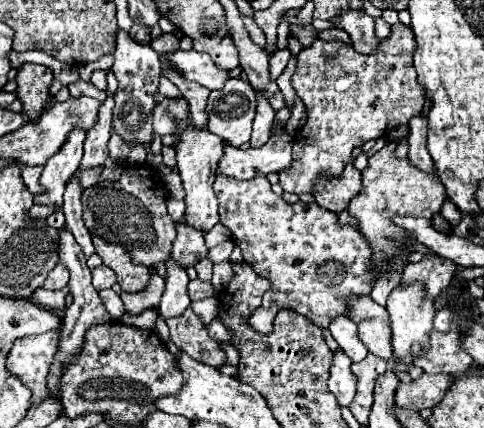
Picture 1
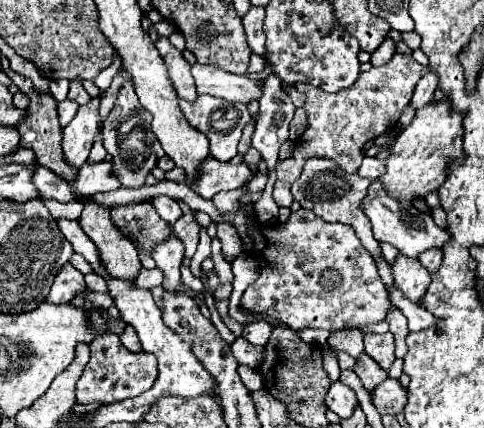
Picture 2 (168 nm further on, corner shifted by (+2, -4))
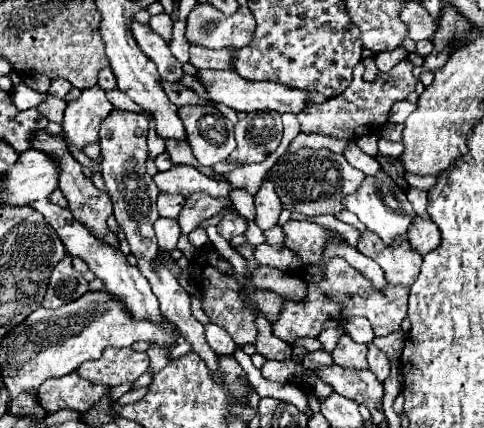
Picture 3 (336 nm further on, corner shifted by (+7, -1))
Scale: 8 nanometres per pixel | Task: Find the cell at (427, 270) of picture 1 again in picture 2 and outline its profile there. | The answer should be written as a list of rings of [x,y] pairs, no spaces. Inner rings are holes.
[[[433,248],[433,250],[429,250],[429,252],[423,252],[423,254],[419,256],[419,262],[421,262],[429,272],[437,272],[439,266],[441,266],[441,262],[443,262],[443,252],[437,250],[437,248]]]

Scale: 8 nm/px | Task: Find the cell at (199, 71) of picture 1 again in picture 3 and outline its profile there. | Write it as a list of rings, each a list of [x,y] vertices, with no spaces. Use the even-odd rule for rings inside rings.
[[[204,69],[198,71],[198,77],[204,77],[212,89],[206,89],[206,93],[216,101],[222,103],[234,111],[278,111],[278,113],[300,113],[306,109],[310,103],[310,95],[302,89],[292,89],[274,81],[240,81],[236,73],[232,71],[214,71],[214,69]]]

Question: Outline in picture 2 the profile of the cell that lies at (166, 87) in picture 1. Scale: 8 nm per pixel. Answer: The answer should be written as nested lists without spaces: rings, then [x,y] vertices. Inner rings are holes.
[[[199,96],[195,102],[187,102],[187,100],[179,100],[179,108],[185,114],[187,122],[197,128],[199,132],[203,132],[209,142],[211,142],[211,156],[217,160],[231,160],[237,154],[237,144],[241,140],[243,128],[251,122],[251,114],[247,110],[247,104],[243,102],[225,102],[213,96]]]

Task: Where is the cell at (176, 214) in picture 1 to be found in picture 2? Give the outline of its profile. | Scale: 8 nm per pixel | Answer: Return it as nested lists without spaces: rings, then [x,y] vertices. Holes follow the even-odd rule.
[[[157,196],[157,198],[153,198],[151,202],[153,202],[153,206],[157,208],[159,216],[161,216],[165,222],[169,222],[169,224],[173,224],[173,222],[183,214],[181,208],[179,208],[179,202],[173,200],[173,198],[169,198],[169,196]]]

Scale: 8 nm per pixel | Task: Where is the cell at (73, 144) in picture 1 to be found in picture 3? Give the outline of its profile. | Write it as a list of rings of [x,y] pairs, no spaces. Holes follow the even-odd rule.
[[[98,85],[82,91],[82,95],[68,103],[64,109],[64,131],[68,141],[80,149],[96,143],[100,139],[100,123],[110,111],[112,103],[106,99],[106,93]]]

